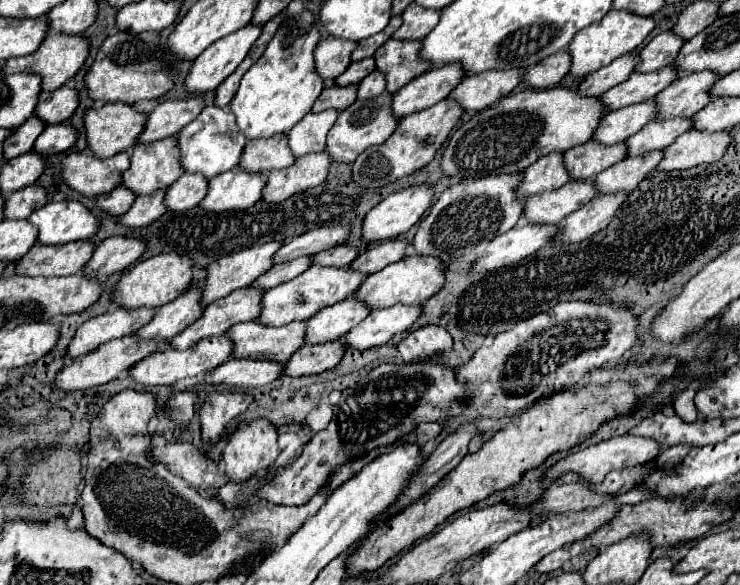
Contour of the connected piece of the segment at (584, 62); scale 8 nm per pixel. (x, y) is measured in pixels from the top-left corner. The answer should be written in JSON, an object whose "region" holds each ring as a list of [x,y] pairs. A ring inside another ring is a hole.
{"region":[[[610,10],[604,16],[604,20],[598,20],[594,24],[582,28],[582,32],[578,32],[574,36],[574,40],[570,42],[570,48],[566,50],[566,52],[570,52],[570,72],[568,74],[586,76],[602,66],[608,66],[614,58],[628,54],[630,50],[640,46],[652,28],[654,28],[652,18],[636,16],[626,10]]]}

